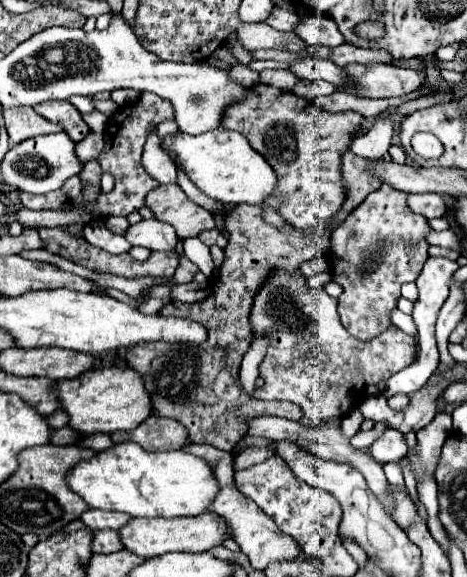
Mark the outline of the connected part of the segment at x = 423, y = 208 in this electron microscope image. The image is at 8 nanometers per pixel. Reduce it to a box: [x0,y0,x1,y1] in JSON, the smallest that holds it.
[409,193,447,219]

